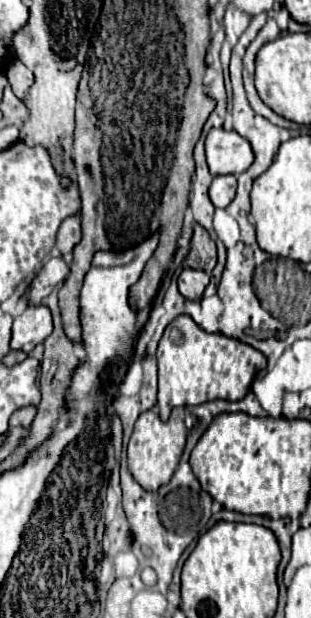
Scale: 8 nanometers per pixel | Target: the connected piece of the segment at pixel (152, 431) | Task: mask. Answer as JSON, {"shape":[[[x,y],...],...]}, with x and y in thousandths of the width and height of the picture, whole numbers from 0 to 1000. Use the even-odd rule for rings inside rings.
{"shape":[[[495,662],[463,665],[444,675],[444,681],[431,688],[431,701],[412,717],[412,759],[418,759],[424,772],[469,794],[495,794],[495,791],[534,785],[534,778],[547,778],[547,772],[559,769],[572,746],[585,739],[585,730],[598,720],[598,704],[605,704],[605,694],[592,688],[592,662],[559,662],[534,684],[514,681],[514,675]]]}

